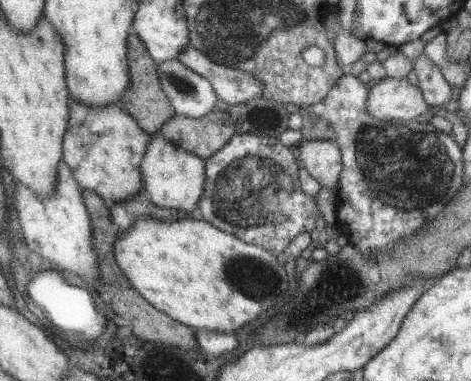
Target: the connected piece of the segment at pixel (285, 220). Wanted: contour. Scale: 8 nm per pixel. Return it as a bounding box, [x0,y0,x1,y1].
[197,133,320,256]

